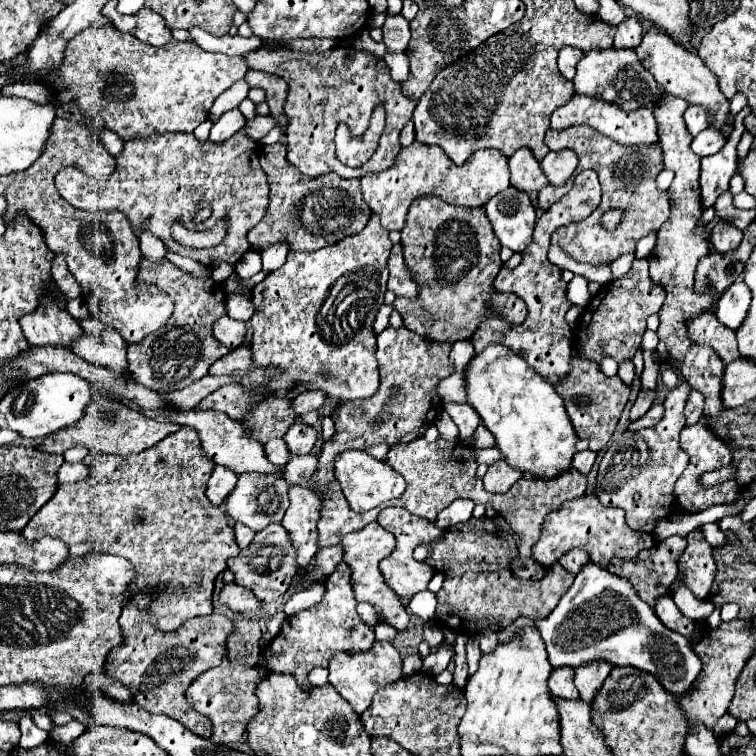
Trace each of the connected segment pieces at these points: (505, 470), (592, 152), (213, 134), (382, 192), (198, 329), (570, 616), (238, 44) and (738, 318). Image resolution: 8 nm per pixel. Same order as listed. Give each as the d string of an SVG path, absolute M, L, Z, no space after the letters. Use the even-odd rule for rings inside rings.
M500 459L490 465L488 473L484 475L484 489L490 493L506 493L520 477L522 473L518 473L518 469L506 465L506 461Z
M576 125L570 129L562 129L562 131L550 129L546 133L546 145L554 147L554 149L568 147L568 149L576 151L578 167L568 183L564 183L562 187L546 185L538 191L538 207L544 211L550 209L550 205L556 203L564 193L570 191L578 173L584 169L598 171L598 161L610 161L608 171L600 175L602 177L602 193L604 193L600 207L596 211L592 211L592 215L588 215L584 221L570 223L570 225L560 227L552 233L552 245L560 245L572 259L582 261L582 263L590 263L590 265L608 265L624 253L634 253L638 239L646 237L652 231L658 231L662 227L662 223L668 221L668 215L670 215L668 193L660 191L656 187L656 177L664 169L660 145L634 145L634 147L620 145L620 143L604 137L602 133L590 129L588 125ZM608 209L622 209L624 211L622 221L620 221L618 229L614 229L614 231L606 231L600 221L602 213L606 213Z
M232 109L232 111L226 111L218 123L214 123L212 131L210 131L210 141L212 143L222 143L226 139L230 139L236 131L240 131L244 127L246 119L244 115L240 113L240 109Z
M414 141L410 147L402 149L396 157L396 165L382 173L368 173L360 179L364 201L374 213L380 215L382 227L388 231L400 231L404 227L406 211L416 197L438 195L450 205L464 207L482 207L496 193L510 187L508 159L496 149L482 149L472 153L464 165L452 163L446 153L436 145L424 145Z
M142 259L138 281L146 285L158 285L174 299L176 309L170 321L158 329L158 333L150 333L140 343L128 347L130 373L134 375L134 381L158 393L184 389L190 383L202 379L210 365L230 351L212 335L214 321L226 315L224 285L214 279L198 281L196 277L190 277L190 273L182 273L182 269L172 265L168 259L160 263Z
M592 561L580 569L572 587L548 617L518 617L510 627L498 631L498 643L512 641L522 627L538 627L552 667L578 667L592 659L606 659L620 667L632 665L652 673L674 697L686 695L702 671L702 661L694 653L692 643L680 633L666 629L654 609L636 595L626 579L608 573Z
M190 29L190 35L192 39L202 45L202 49L206 51L218 51L218 53L226 53L226 55L246 55L254 49L258 49L262 45L262 39L258 37L232 37L232 35L224 35L224 37L214 37L214 35L208 35L204 29Z
M736 281L718 301L716 317L720 323L736 331L748 313L748 305L750 305L750 289L746 287L744 281Z

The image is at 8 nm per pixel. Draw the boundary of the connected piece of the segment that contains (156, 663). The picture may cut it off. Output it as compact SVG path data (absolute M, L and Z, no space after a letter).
M138 593L122 611L120 625L124 633L124 643L114 647L108 653L106 673L124 685L132 687L132 699L148 709L150 713L162 713L176 721L182 721L186 729L198 733L200 737L210 739L212 725L208 717L202 717L186 699L186 689L210 667L218 667L222 659L228 655L226 641L228 635L234 631L234 621L224 615L206 615L192 621L186 621L180 629L172 633L158 631L150 625L148 613L148 599L154 593Z

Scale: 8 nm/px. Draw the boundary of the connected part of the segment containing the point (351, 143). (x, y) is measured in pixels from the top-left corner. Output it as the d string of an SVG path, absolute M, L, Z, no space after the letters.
M378 107L374 109L370 127L362 137L352 137L348 131L342 131L342 133L338 131L336 135L338 157L346 161L346 165L356 165L356 167L364 165L372 157L372 153L378 149L382 129L384 129L384 109Z

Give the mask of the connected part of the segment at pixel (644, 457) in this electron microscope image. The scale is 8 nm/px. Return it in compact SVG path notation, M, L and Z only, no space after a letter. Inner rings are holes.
M682 381L678 387L670 389L664 401L664 419L648 429L640 429L640 431L626 431L624 435L620 435L616 441L610 443L608 451L604 453L602 461L600 461L600 469L598 469L598 477L596 477L596 497L600 499L602 505L610 505L610 507L620 507L626 511L626 523L630 525L630 529L634 531L646 531L652 533L658 519L670 517L674 513L674 483L676 479L682 475L682 471L688 465L688 457L680 447L680 431L684 429L686 421L684 421L684 405L688 401L692 387Z

